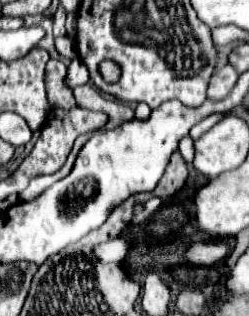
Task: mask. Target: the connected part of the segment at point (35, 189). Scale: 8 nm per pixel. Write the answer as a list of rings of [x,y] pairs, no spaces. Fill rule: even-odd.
[[[79,137],[79,139],[75,141],[75,145],[73,145],[73,151],[69,153],[67,163],[65,163],[57,173],[53,173],[53,175],[43,175],[43,177],[31,179],[29,187],[19,195],[19,201],[31,201],[31,199],[39,197],[39,195],[41,195],[47,187],[51,187],[55,181],[59,181],[59,179],[63,179],[65,175],[69,175],[69,171],[71,171],[71,167],[73,167],[73,161],[75,161],[77,153],[79,153],[79,149],[81,149],[83,145],[85,145],[85,137]]]

